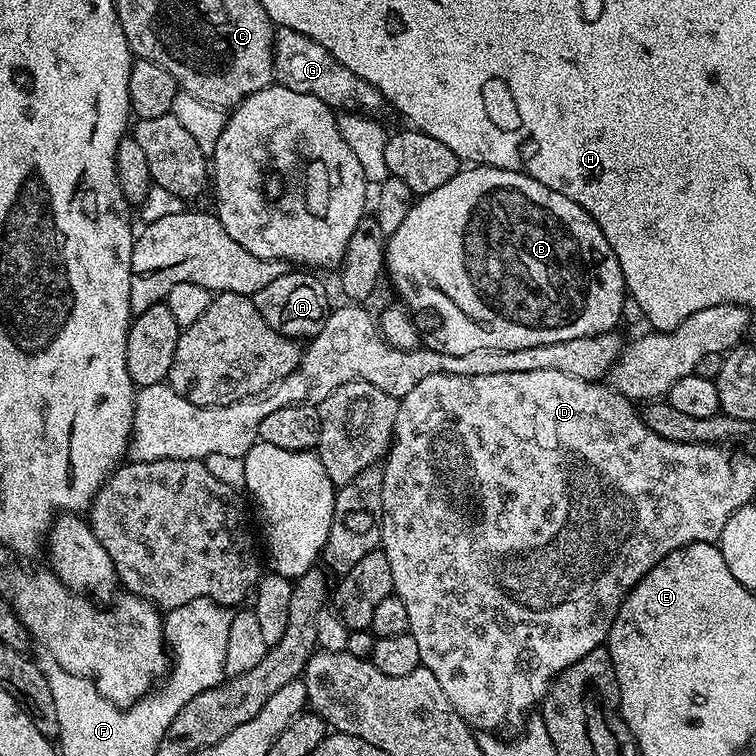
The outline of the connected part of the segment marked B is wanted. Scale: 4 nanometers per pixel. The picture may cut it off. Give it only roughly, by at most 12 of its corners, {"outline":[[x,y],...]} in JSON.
{"outline":[[465,167],[384,262],[423,347],[617,327],[598,222],[525,172]]}

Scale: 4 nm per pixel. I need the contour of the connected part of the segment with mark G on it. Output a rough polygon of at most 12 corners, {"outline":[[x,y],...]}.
{"outline":[[298,30],[272,37],[275,83],[333,110],[386,101]]}

